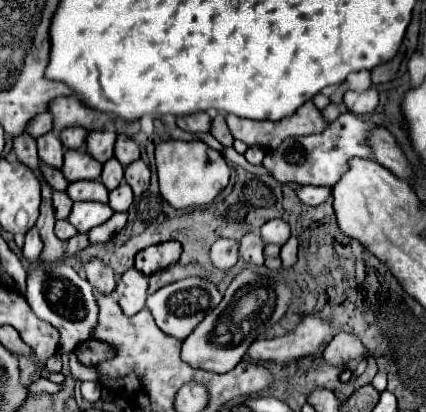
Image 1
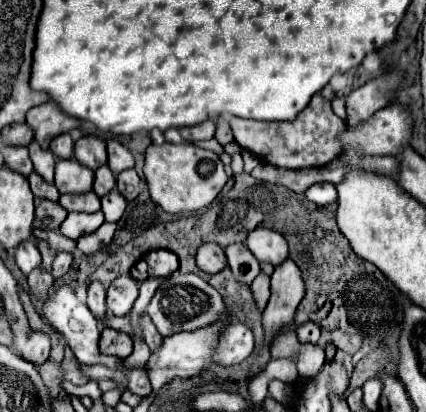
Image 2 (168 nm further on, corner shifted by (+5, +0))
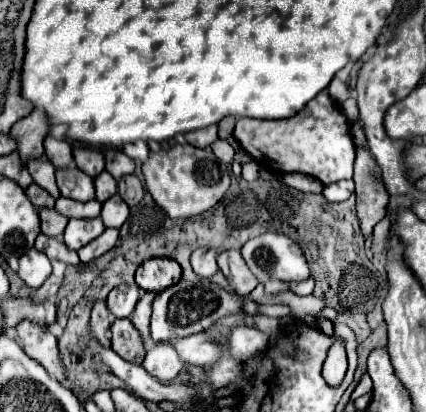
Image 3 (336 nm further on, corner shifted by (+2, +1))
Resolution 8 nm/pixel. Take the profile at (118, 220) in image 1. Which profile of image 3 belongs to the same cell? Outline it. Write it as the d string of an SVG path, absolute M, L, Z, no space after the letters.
M105 229L103 235L99 235L97 239L93 239L91 243L87 243L85 247L81 247L77 251L81 261L89 263L89 261L101 257L103 253L107 253L109 249L113 249L113 245L117 243L117 237L119 237L119 229Z

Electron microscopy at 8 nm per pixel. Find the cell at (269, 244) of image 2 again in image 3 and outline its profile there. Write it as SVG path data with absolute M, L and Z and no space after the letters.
M263 233L241 247L245 263L259 283L267 279L303 281L309 277L307 261L301 247L281 233Z

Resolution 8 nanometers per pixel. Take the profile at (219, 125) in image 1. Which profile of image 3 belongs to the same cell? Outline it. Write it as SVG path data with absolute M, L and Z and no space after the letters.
M225 117L219 121L219 139L229 139L233 135L235 117Z

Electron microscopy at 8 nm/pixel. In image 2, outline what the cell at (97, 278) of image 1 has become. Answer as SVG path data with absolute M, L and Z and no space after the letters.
M100 282L88 284L88 308L98 322L104 320L104 316L106 316L106 290Z

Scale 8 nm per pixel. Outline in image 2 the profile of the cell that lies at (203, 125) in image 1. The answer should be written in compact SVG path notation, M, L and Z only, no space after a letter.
M206 120L202 124L196 124L192 128L180 128L180 134L186 142L198 142L198 140L210 140L214 138L216 124L212 120Z

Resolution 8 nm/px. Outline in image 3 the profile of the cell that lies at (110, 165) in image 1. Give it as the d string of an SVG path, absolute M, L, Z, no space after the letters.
M103 171L101 175L95 177L95 189L97 189L97 199L101 203L105 203L111 195L117 193L117 181L115 181L115 177L111 173Z

